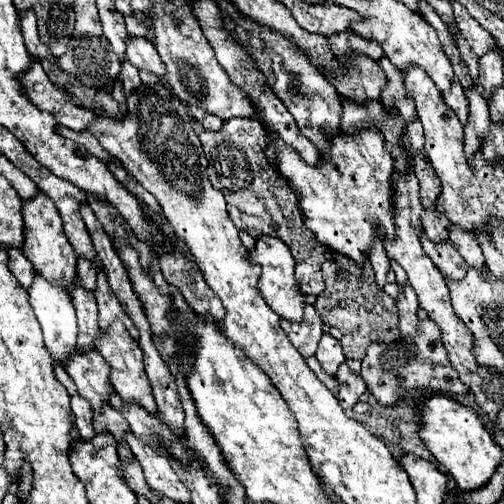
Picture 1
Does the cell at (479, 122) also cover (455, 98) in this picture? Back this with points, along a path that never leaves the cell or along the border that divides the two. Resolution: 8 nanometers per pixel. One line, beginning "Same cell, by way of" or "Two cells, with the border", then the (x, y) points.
Two cells, with the border (463, 125), (467, 123), (469, 117), (469, 101), (467, 100), (467, 98), (465, 98), (464, 89)

